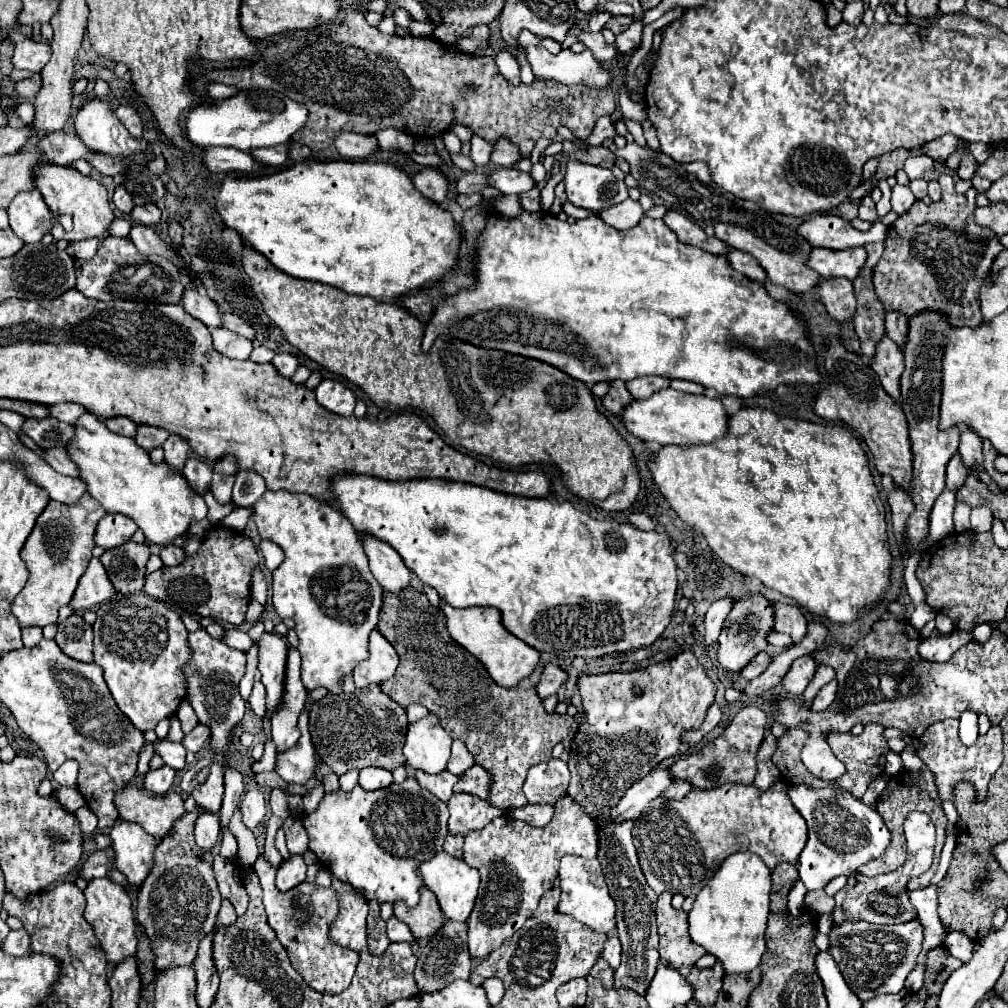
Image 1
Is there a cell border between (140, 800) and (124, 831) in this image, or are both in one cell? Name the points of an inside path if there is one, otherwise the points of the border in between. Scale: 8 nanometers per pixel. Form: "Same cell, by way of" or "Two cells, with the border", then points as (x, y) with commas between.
Two cells, with the border (121, 820), (140, 824), (145, 829), (145, 832), (148, 832), (153, 838), (160, 841)

